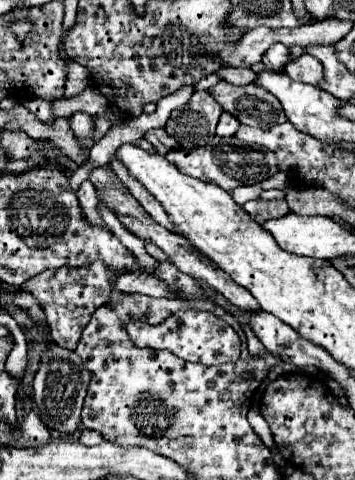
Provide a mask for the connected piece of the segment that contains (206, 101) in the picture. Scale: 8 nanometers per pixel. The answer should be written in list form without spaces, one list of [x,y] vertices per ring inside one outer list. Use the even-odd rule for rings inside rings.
[[[197,90],[185,106],[171,112],[165,130],[177,138],[183,148],[205,146],[215,136],[215,126],[221,112],[221,104],[209,90]]]

